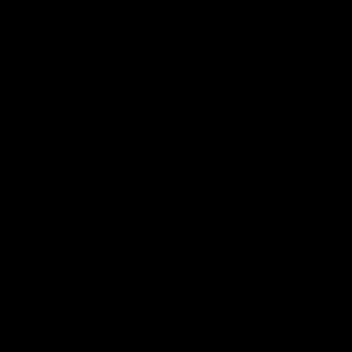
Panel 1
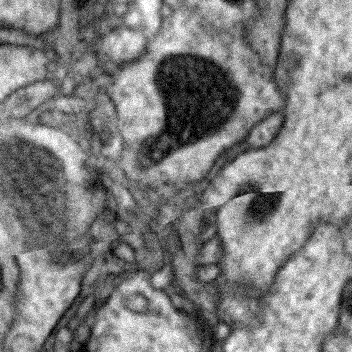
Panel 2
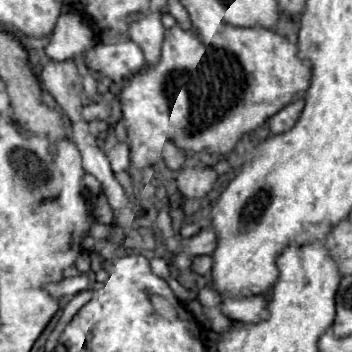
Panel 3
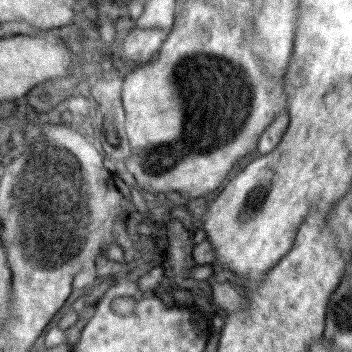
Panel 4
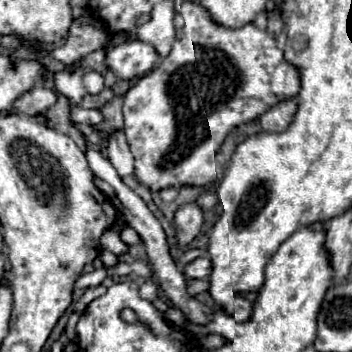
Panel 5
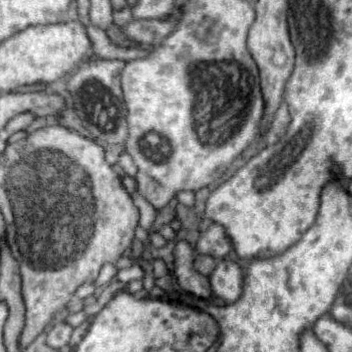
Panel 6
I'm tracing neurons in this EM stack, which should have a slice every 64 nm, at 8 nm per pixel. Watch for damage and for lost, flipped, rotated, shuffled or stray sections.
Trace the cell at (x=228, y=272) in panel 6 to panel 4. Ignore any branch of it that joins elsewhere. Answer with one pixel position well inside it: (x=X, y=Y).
(x=229, y=297)

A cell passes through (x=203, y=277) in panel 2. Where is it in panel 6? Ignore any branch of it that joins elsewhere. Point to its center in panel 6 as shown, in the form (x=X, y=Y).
(x=205, y=266)

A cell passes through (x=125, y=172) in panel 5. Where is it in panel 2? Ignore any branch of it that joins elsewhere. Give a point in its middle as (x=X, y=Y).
(x=105, y=137)

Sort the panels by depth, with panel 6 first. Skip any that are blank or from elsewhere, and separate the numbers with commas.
6, 4, 2, 5, 3

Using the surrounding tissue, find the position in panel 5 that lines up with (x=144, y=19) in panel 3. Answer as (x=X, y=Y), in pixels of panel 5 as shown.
(x=157, y=19)

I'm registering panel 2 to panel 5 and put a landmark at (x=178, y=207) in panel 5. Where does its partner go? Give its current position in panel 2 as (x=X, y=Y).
(x=163, y=194)

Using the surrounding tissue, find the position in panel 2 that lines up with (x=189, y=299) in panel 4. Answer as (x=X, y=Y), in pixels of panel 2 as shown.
(x=196, y=303)

